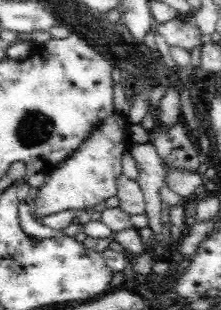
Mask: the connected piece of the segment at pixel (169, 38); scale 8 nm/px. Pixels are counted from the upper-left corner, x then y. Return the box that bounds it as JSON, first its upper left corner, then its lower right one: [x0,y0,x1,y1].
[153,17,205,51]

